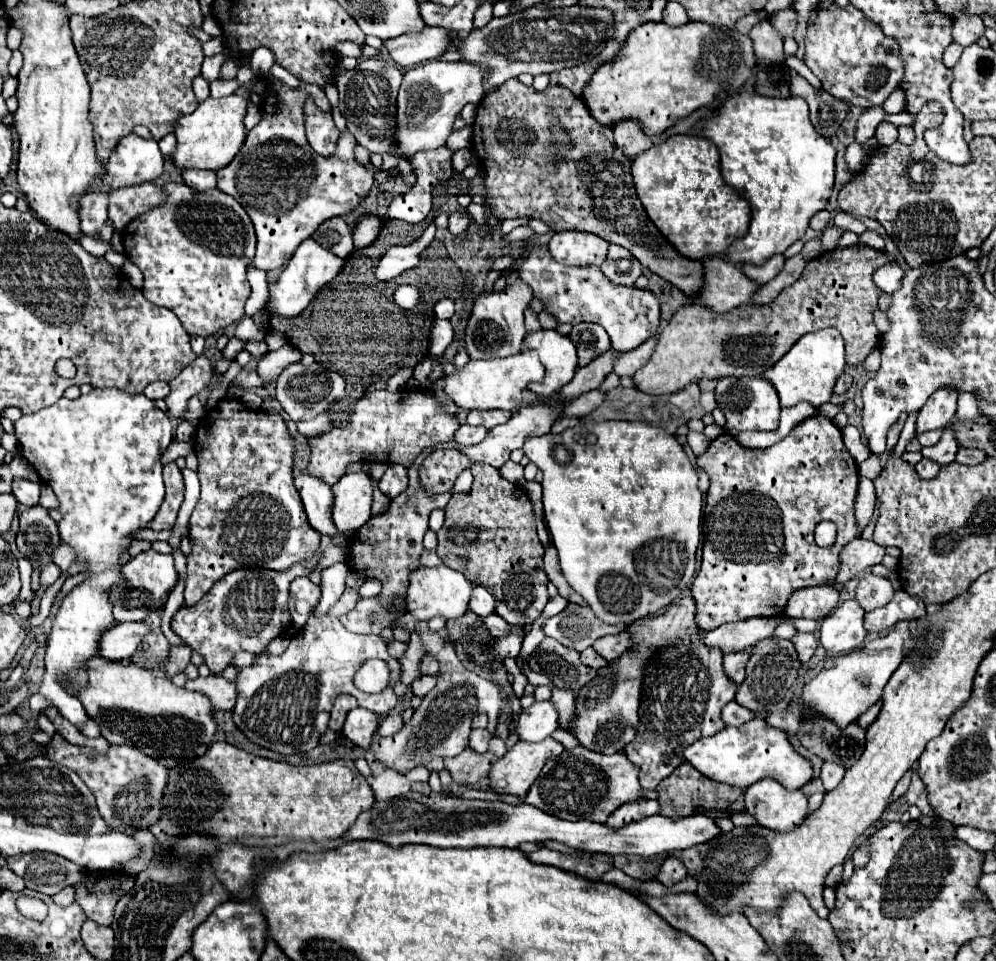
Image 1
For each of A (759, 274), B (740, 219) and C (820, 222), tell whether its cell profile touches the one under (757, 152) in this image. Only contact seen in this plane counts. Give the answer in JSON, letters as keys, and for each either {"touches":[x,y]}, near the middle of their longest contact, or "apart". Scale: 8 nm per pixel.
{"A":{"touches":[763,263]},"B":{"touches":[728,185]},"C":{"touches":[814,215]}}

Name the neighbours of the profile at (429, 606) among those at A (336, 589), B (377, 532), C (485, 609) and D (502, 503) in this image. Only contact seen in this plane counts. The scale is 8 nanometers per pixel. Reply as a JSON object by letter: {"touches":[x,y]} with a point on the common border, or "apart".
{"A":"apart","B":{"touches":[409,584]},"C":{"touches":[470,597]},"D":{"touches":[460,573]}}

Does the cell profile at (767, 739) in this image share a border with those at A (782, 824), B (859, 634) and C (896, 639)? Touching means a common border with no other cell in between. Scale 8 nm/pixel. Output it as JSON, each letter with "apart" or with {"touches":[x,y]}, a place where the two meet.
{"A":{"touches":[776,781]},"B":"apart","C":{"touches":[774,728]}}

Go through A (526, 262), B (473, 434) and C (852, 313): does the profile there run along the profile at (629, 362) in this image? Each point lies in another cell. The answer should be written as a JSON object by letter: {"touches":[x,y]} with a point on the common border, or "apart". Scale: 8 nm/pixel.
{"A":{"touches":[638,346]},"B":"apart","C":{"touches":[648,358]}}

